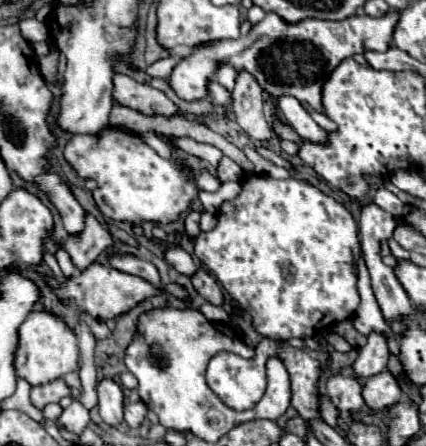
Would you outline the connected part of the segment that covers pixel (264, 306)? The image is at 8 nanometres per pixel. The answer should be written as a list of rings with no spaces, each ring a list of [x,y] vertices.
[[[248,175],[242,183],[242,193],[220,207],[218,225],[198,235],[194,255],[252,317],[256,331],[276,341],[314,337],[318,331],[332,327],[332,323],[350,319],[360,305],[356,287],[356,261],[360,257],[356,221],[346,205],[302,179],[278,181],[268,175]]]

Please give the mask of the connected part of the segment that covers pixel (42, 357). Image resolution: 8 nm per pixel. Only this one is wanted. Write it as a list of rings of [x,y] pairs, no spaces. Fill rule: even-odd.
[[[32,311],[26,321],[20,325],[20,343],[16,351],[16,373],[24,377],[30,385],[42,385],[50,379],[62,377],[68,371],[78,369],[78,343],[74,331],[66,325],[66,321],[48,311]]]

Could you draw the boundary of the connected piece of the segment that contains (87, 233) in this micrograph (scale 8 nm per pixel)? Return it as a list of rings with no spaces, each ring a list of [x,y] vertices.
[[[86,215],[86,225],[80,235],[70,235],[66,241],[66,251],[72,263],[84,271],[108,245],[118,243],[92,215]]]

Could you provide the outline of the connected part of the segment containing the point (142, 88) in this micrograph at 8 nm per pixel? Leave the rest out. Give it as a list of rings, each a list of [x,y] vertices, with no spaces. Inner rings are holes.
[[[114,73],[114,93],[112,93],[114,101],[118,105],[136,109],[144,115],[166,115],[172,117],[178,113],[178,107],[158,89],[150,87],[150,85],[142,85],[136,83],[132,77],[124,75],[124,73]]]

